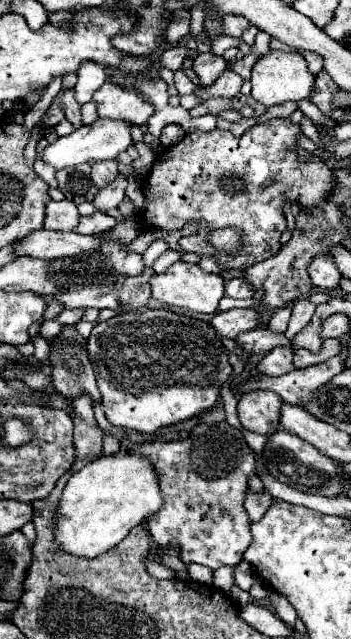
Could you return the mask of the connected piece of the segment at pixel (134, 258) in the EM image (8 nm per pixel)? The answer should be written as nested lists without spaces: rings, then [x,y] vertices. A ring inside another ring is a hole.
[[[103,243],[103,261],[111,265],[121,275],[141,275],[145,269],[143,257],[139,253],[129,253],[127,247],[115,247],[115,243]]]

